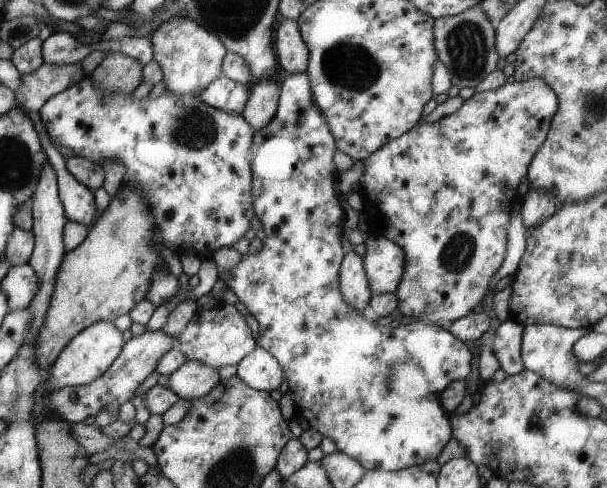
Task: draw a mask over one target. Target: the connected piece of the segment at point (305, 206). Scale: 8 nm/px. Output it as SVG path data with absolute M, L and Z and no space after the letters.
M282 17L273 34L277 65L282 70L290 72L291 75L282 80L282 84L280 84L279 99L274 118L253 132L248 152L253 211L256 218L260 221L266 238L262 240L262 247L259 252L256 252L256 254L244 253L231 271L218 275L218 277L223 278L226 288L233 291L238 297L239 302L244 304L248 312L258 323L259 336L258 341L255 343L260 348L266 349L266 352L269 352L278 361L283 372L283 378L288 382L288 387L293 398L294 410L302 418L302 422L307 424L308 428L316 430L316 432L319 432L324 437L331 438L338 451L355 458L366 471L372 469L397 471L422 464L426 461L434 461L442 447L451 437L449 413L446 413L441 407L438 394L441 394L447 384L468 376L470 372L470 359L472 358L471 352L468 351L468 347L461 340L458 340L458 338L450 334L450 331L443 330L441 327L422 324L420 321L414 320L408 322L408 324L398 325L396 328L391 328L390 325L378 326L374 321L365 319L360 311L356 311L345 303L339 291L338 278L339 266L344 254L342 253L342 244L340 243L343 234L343 210L334 190L334 182L338 174L338 171L334 168L334 163L332 163L332 156L334 156L334 151L336 150L335 142L328 130L324 115L315 106L312 98L309 76L305 73L308 49L301 39L297 21Z

